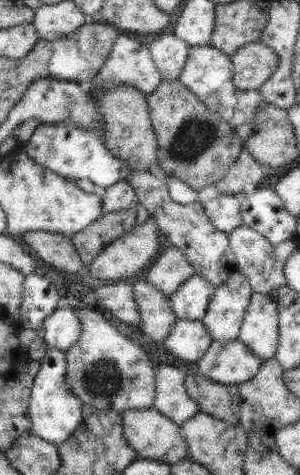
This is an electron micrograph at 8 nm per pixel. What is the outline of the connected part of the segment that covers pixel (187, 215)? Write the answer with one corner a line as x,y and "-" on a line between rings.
133,170
126,182
134,188
140,204
149,212
149,217
153,216
155,219
158,234
163,242
182,250
196,275
202,276
215,287
219,287
230,278
235,271
235,258
230,250
228,235
210,223
199,202
182,205
171,200
166,184
146,171

